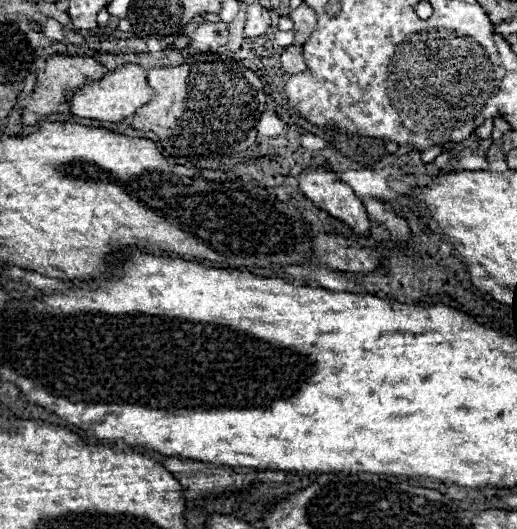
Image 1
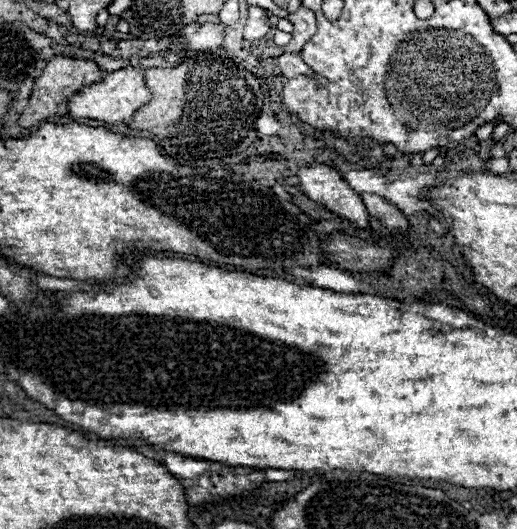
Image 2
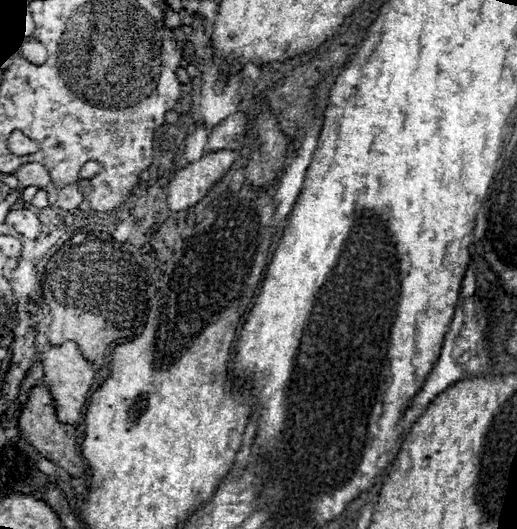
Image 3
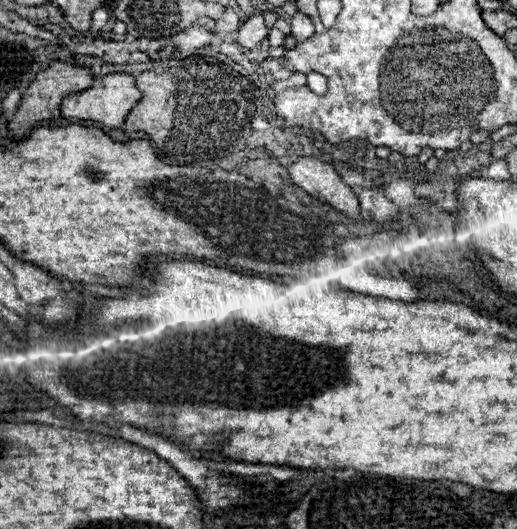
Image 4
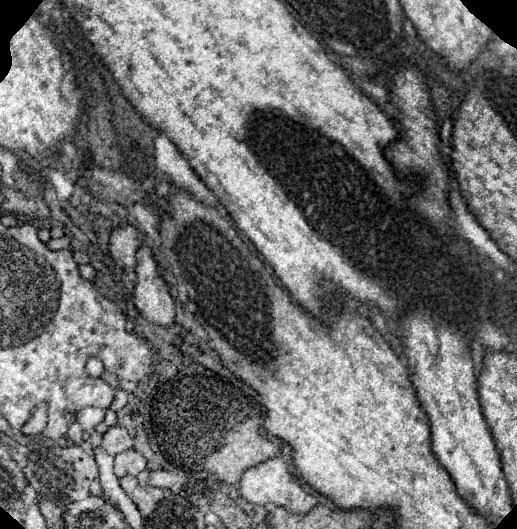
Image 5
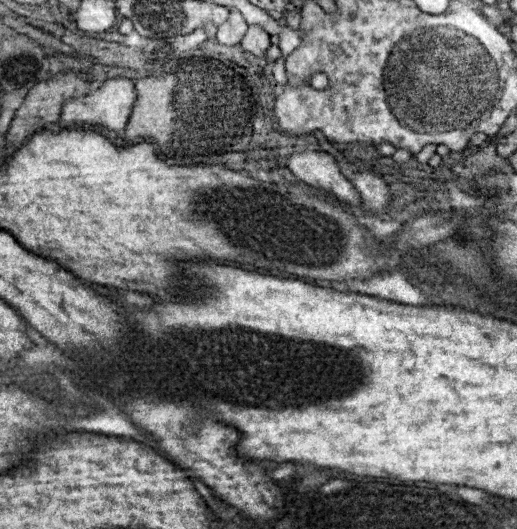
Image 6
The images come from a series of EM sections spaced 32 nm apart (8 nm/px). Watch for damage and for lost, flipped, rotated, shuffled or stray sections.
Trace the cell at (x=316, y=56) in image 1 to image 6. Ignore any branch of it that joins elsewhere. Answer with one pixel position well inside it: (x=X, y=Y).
(x=396, y=76)

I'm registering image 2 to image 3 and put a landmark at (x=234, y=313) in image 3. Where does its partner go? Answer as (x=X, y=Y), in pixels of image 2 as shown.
(x=206, y=250)

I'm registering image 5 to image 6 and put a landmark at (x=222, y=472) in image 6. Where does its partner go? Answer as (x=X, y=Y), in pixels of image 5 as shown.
(x=419, y=128)

